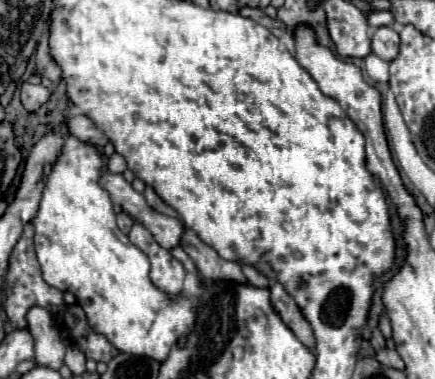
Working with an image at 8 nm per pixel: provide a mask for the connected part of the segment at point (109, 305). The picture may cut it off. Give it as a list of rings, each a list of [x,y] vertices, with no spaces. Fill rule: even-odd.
[[[75,136],[65,138],[57,162],[51,168],[51,174],[47,176],[39,212],[33,218],[35,252],[41,264],[41,274],[49,286],[73,292],[79,306],[85,310],[91,328],[107,336],[119,352],[133,356],[147,356],[163,362],[173,342],[183,344],[185,336],[191,332],[195,324],[195,306],[189,298],[179,298],[175,302],[167,300],[167,296],[163,296],[163,292],[159,292],[151,284],[147,256],[137,246],[133,246],[129,238],[115,224],[111,198],[99,186],[101,166],[103,162],[95,146],[81,142]]]

